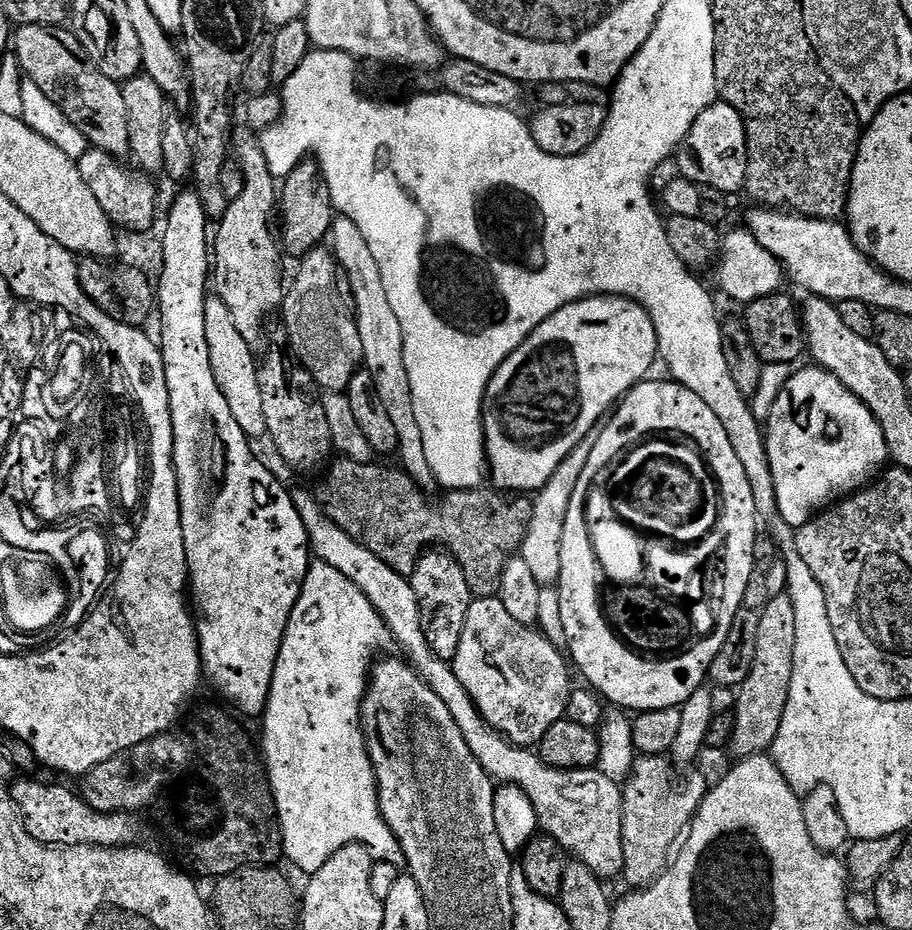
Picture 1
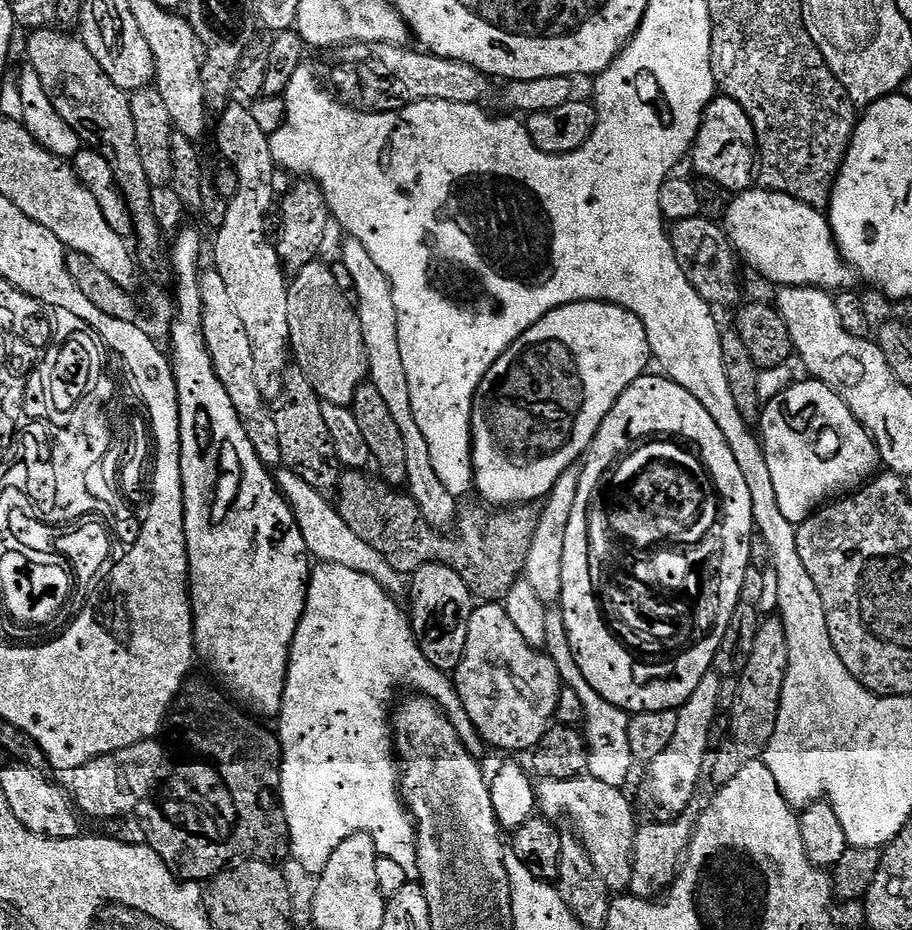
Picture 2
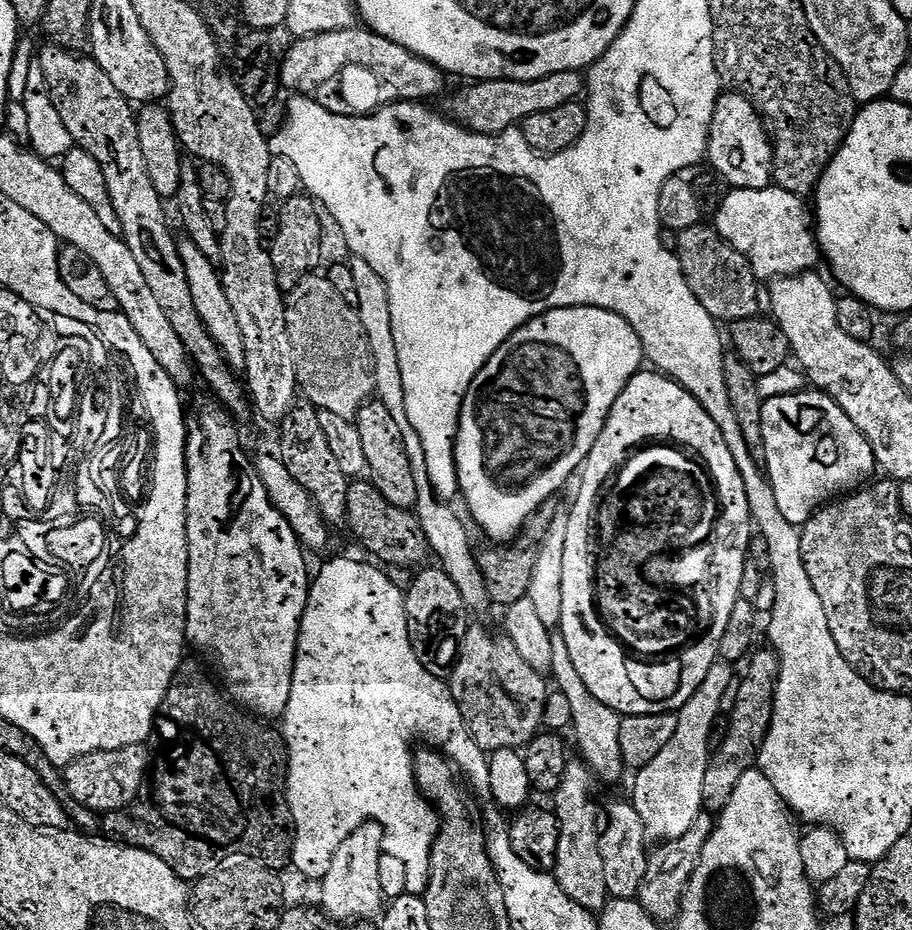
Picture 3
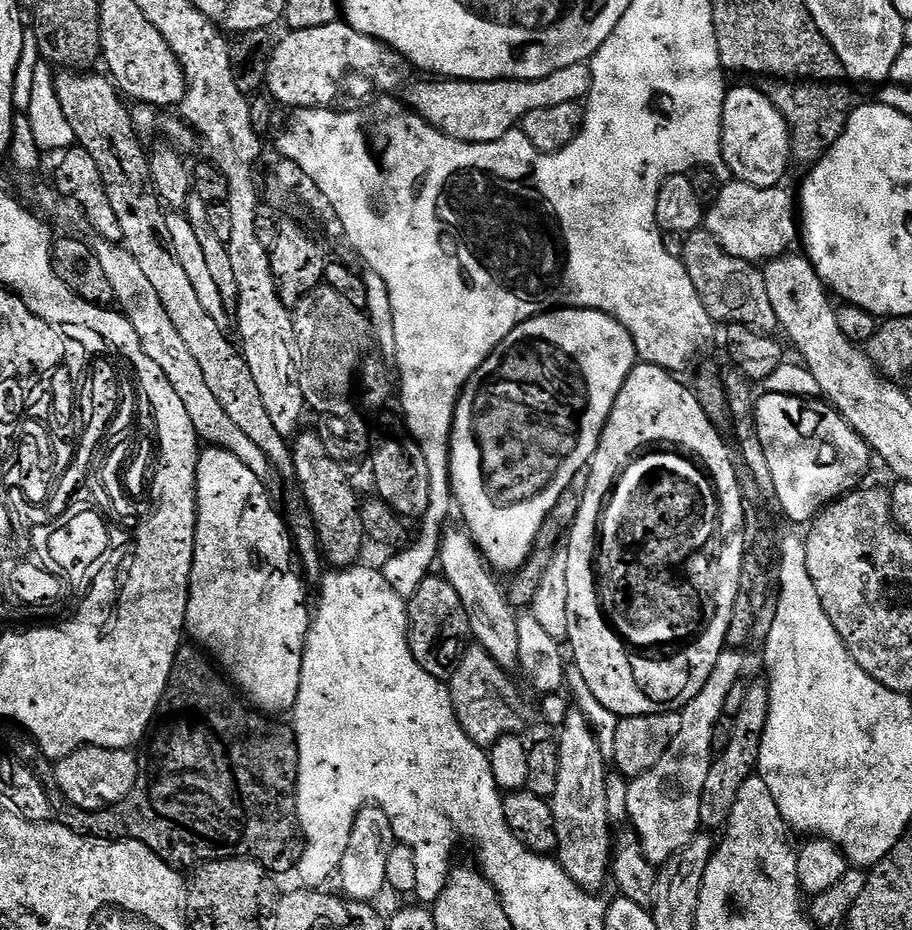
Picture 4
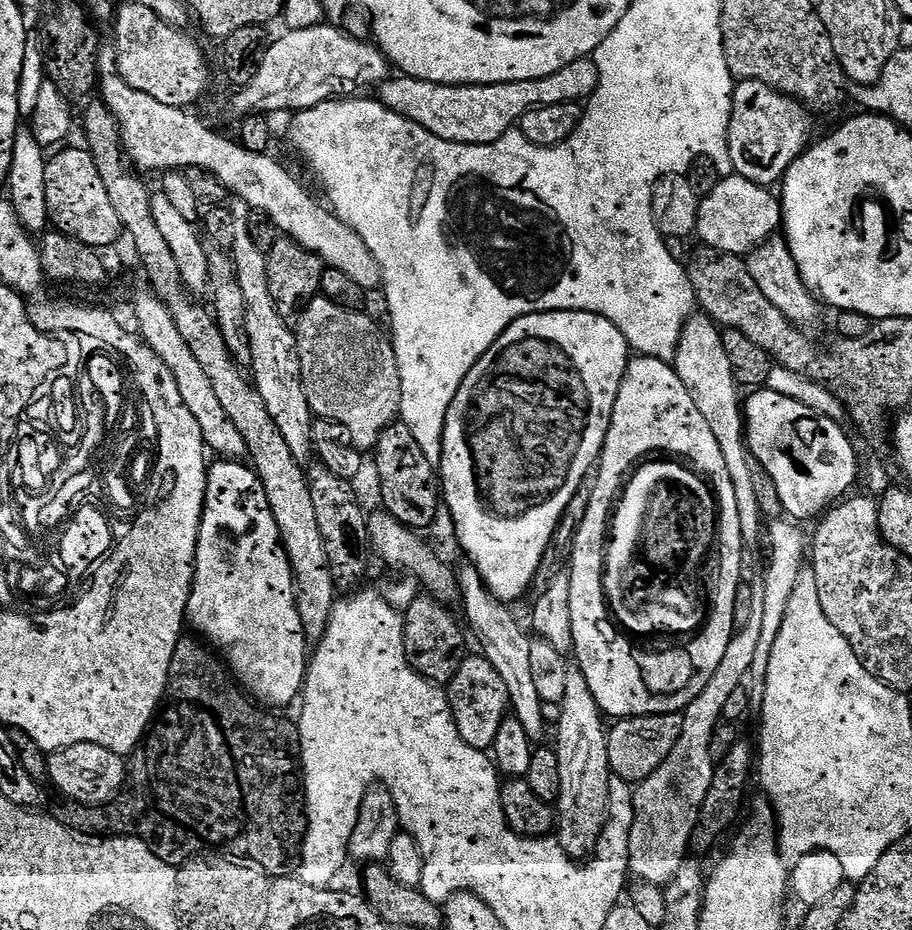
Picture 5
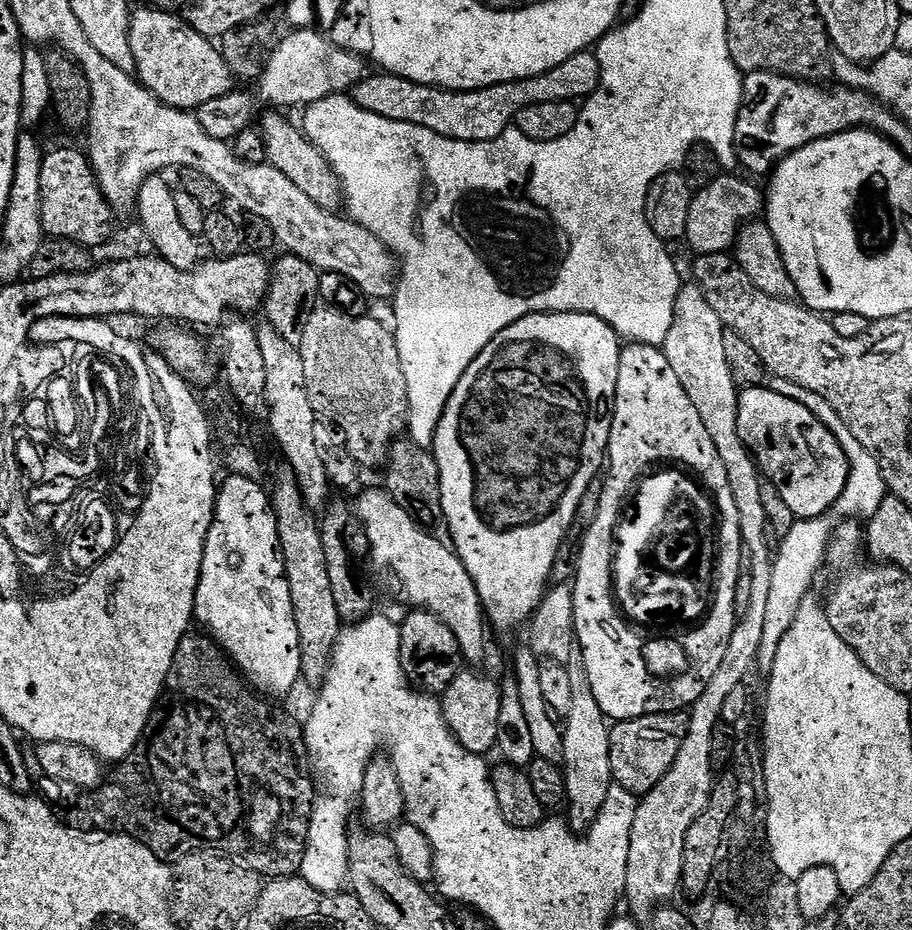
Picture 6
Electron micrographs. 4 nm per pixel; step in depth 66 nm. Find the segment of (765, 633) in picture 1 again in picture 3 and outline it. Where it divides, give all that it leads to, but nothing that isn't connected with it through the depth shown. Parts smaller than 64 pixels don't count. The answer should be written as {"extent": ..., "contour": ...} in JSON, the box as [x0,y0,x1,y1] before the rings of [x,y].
{"extent":[702,647,780,814],"contour":[[[757,647],[743,665],[744,676],[739,677],[738,699],[734,702],[734,710],[727,713],[726,742],[714,749],[708,762],[706,779],[702,785],[702,798],[705,809],[709,813],[712,811],[712,814],[720,813],[726,802],[730,802],[730,794],[734,794],[738,778],[742,778],[744,772],[753,771],[757,767],[766,734],[772,725],[780,659],[771,647],[763,647]]]}

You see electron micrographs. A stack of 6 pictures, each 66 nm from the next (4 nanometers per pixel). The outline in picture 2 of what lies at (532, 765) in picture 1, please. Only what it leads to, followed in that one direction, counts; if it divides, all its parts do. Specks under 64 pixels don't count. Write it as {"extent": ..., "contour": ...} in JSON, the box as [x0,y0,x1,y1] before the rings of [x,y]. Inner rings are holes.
{"extent":[274,466,638,894],"contour":[[[280,466],[277,469],[274,472],[276,487],[284,495],[284,501],[292,507],[292,513],[298,522],[298,530],[302,530],[302,538],[306,538],[309,557],[326,564],[350,566],[377,580],[389,594],[397,594],[396,592],[402,591],[403,588],[405,591],[405,577],[394,571],[390,562],[386,562],[386,558],[382,558],[382,554],[378,554],[374,546],[362,542],[362,538],[358,538],[358,534],[354,534],[354,530],[346,526],[342,514],[325,493],[314,490],[314,486],[310,486],[303,478],[298,478],[298,474],[294,474],[288,468]],[[587,774],[574,779],[554,780],[541,777],[536,787],[539,811],[547,819],[556,822],[559,816],[569,816],[576,827],[575,835],[589,852],[599,877],[612,894],[624,894],[632,887],[634,874],[634,846],[638,819],[625,793],[618,787],[609,786]]]}

